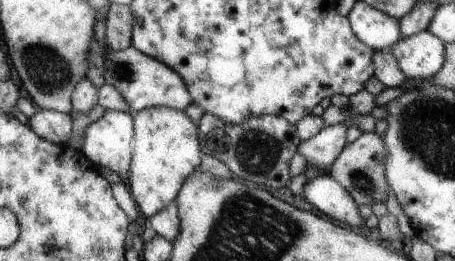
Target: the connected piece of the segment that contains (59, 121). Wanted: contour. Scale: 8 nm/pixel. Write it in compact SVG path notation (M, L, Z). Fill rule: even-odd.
M41 110L30 118L30 124L44 140L69 146L73 132L73 121L70 115L54 110Z

